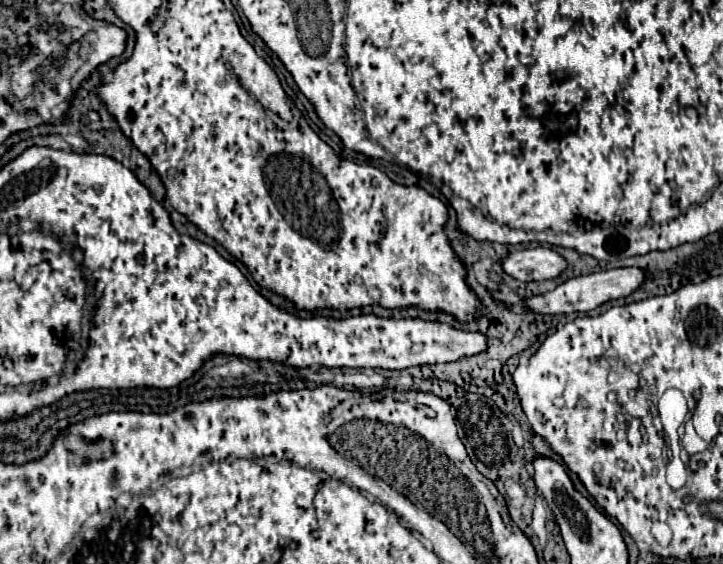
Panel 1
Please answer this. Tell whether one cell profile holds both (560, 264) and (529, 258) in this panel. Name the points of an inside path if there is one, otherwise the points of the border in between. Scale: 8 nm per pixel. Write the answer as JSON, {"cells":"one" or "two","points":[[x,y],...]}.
{"cells":"one","points":[[531,253]]}

